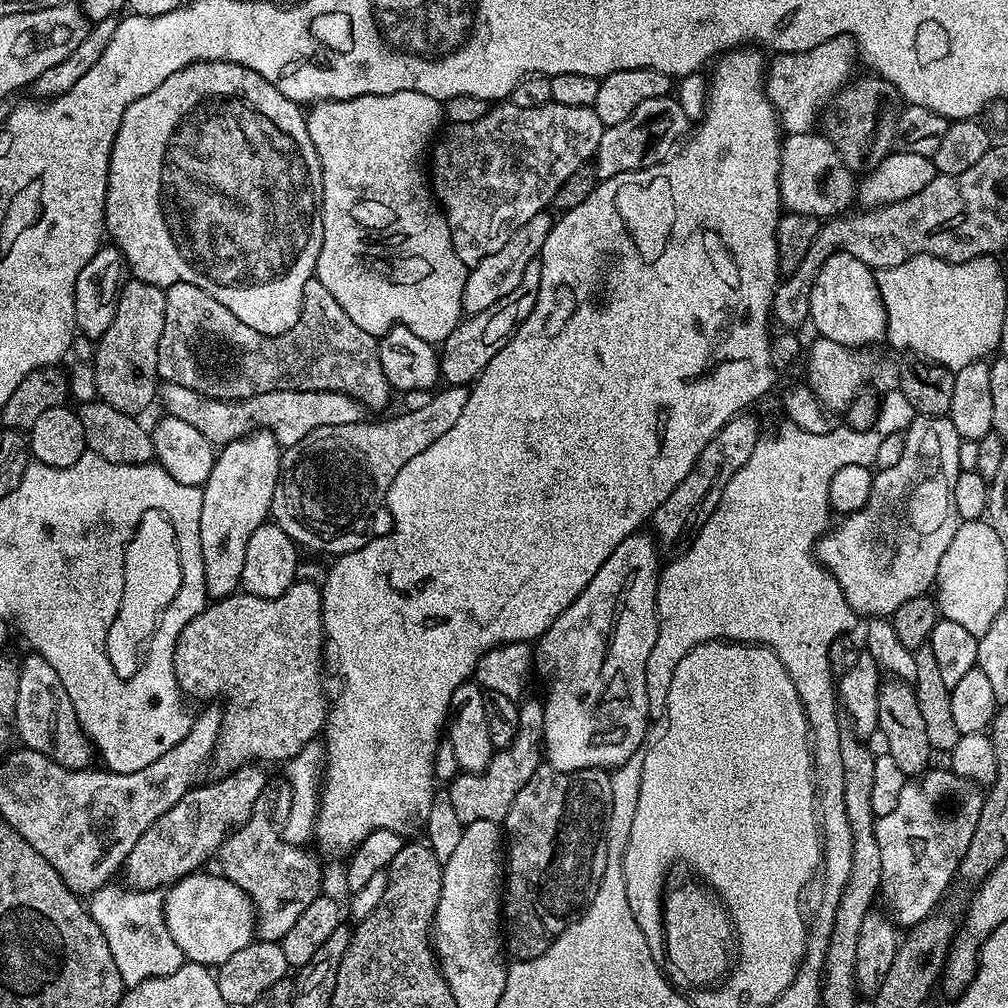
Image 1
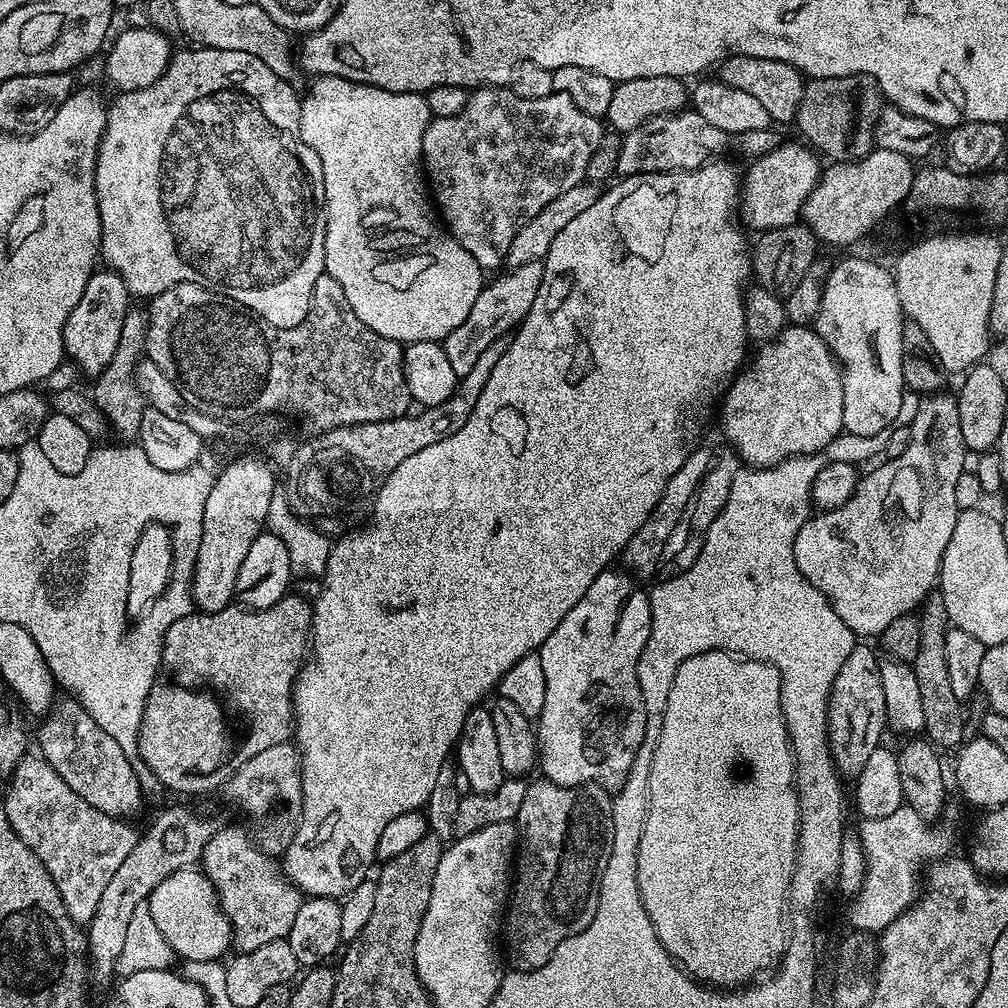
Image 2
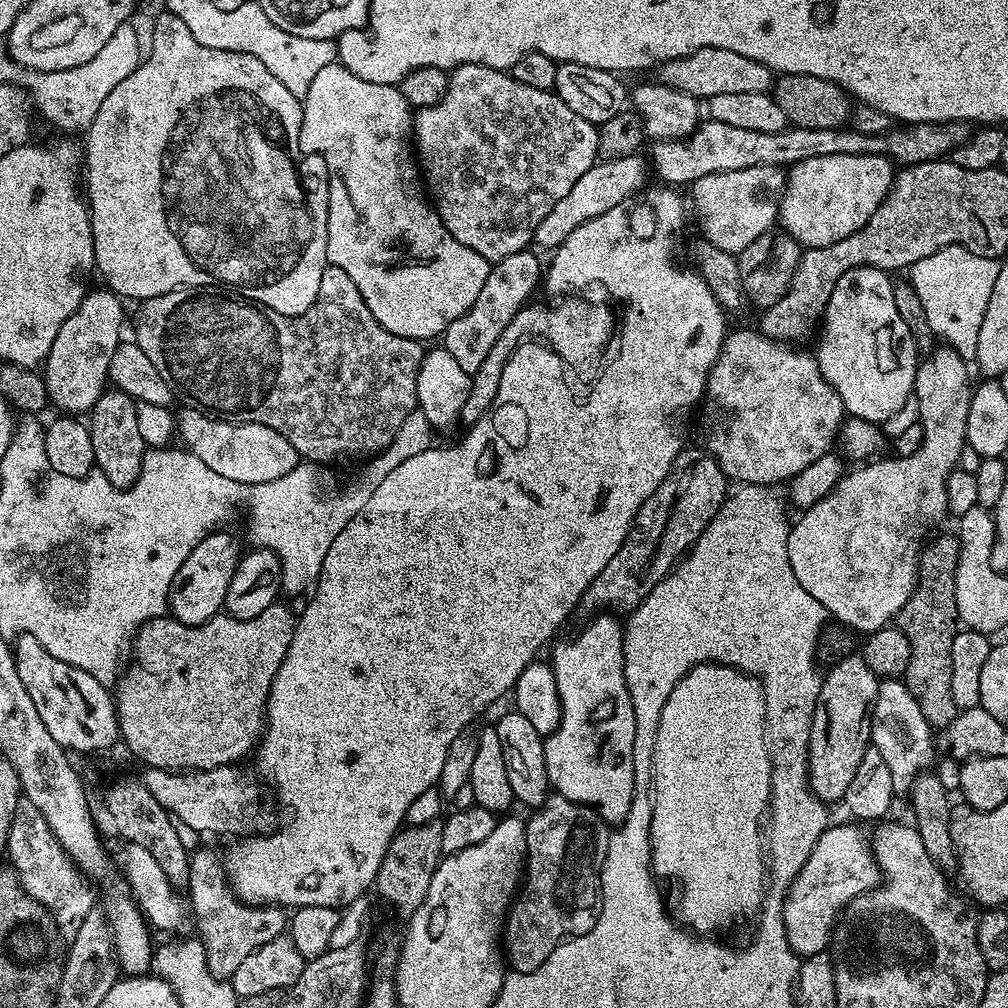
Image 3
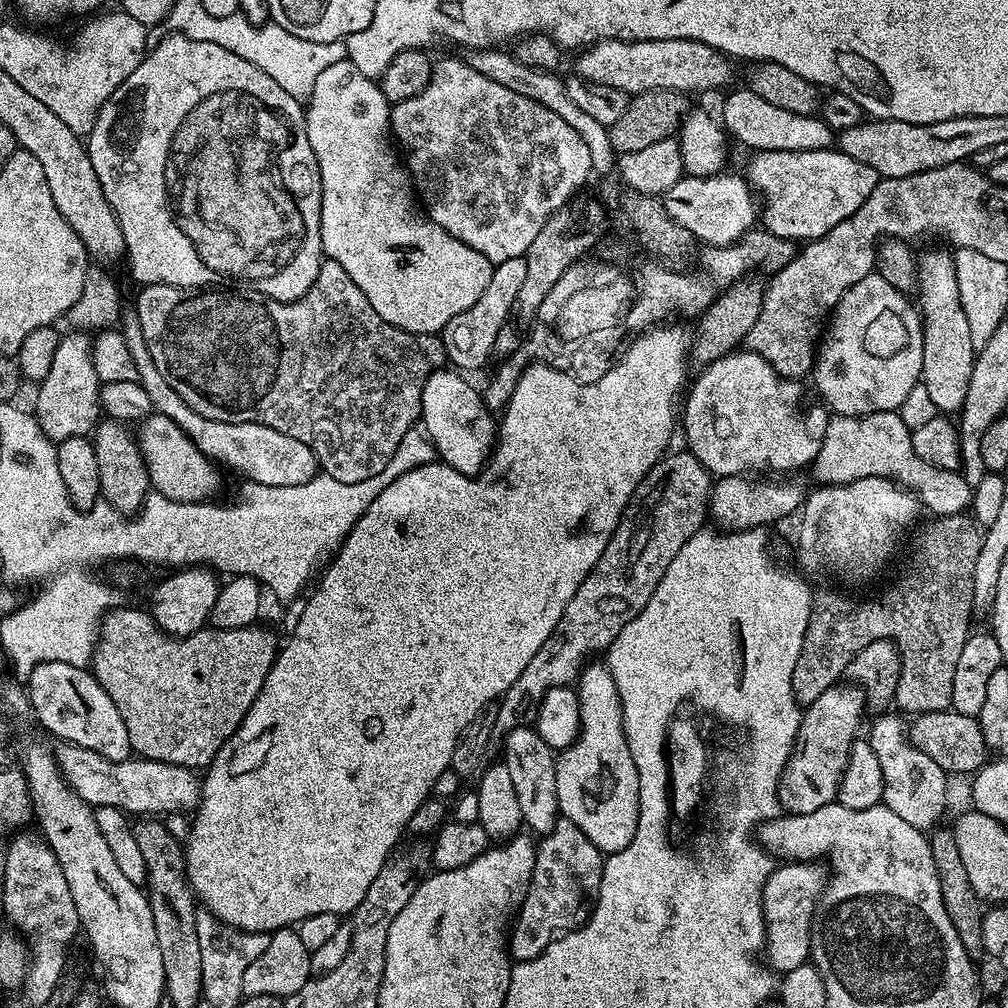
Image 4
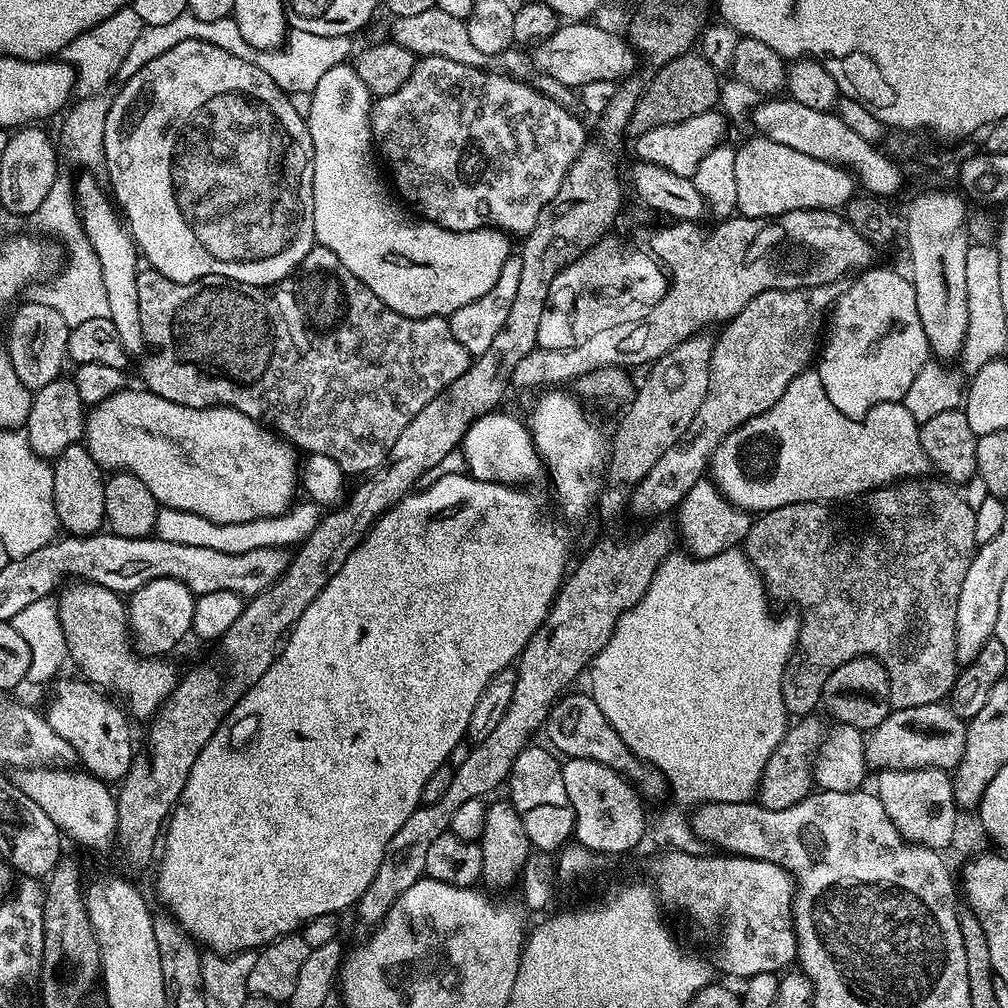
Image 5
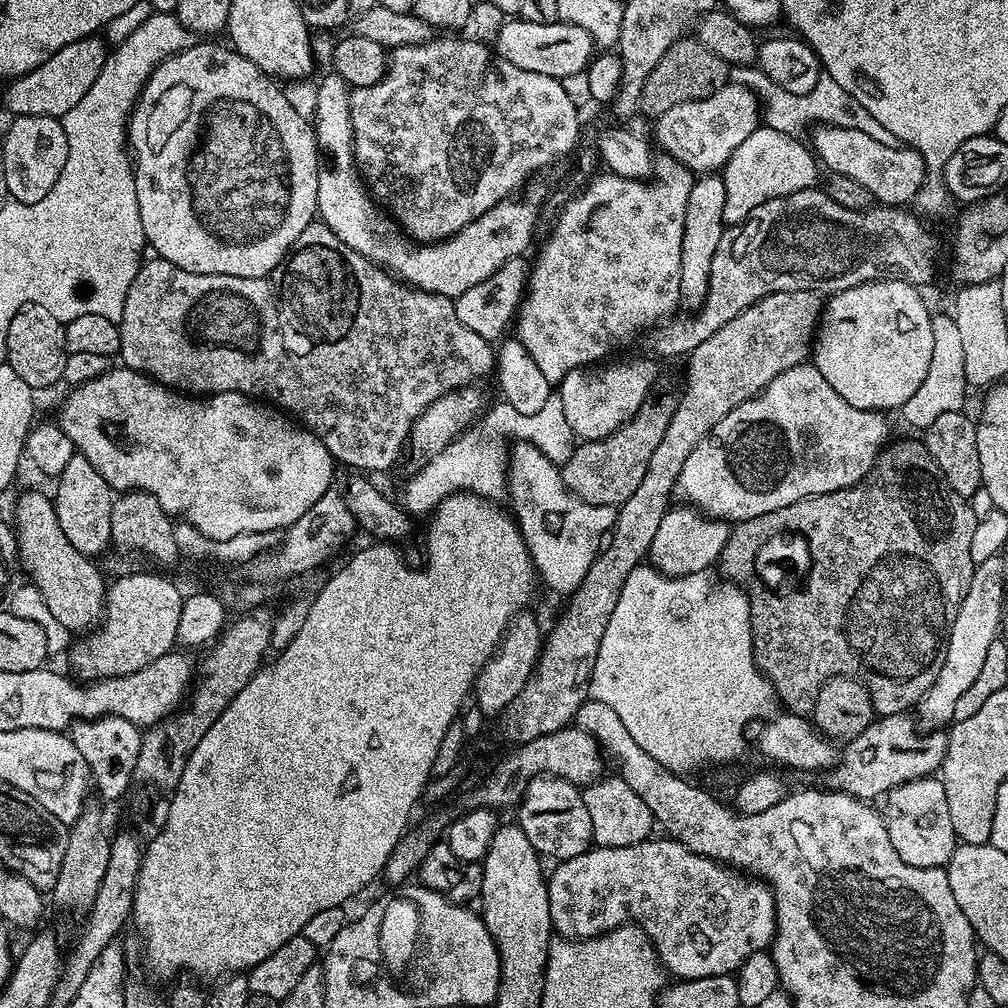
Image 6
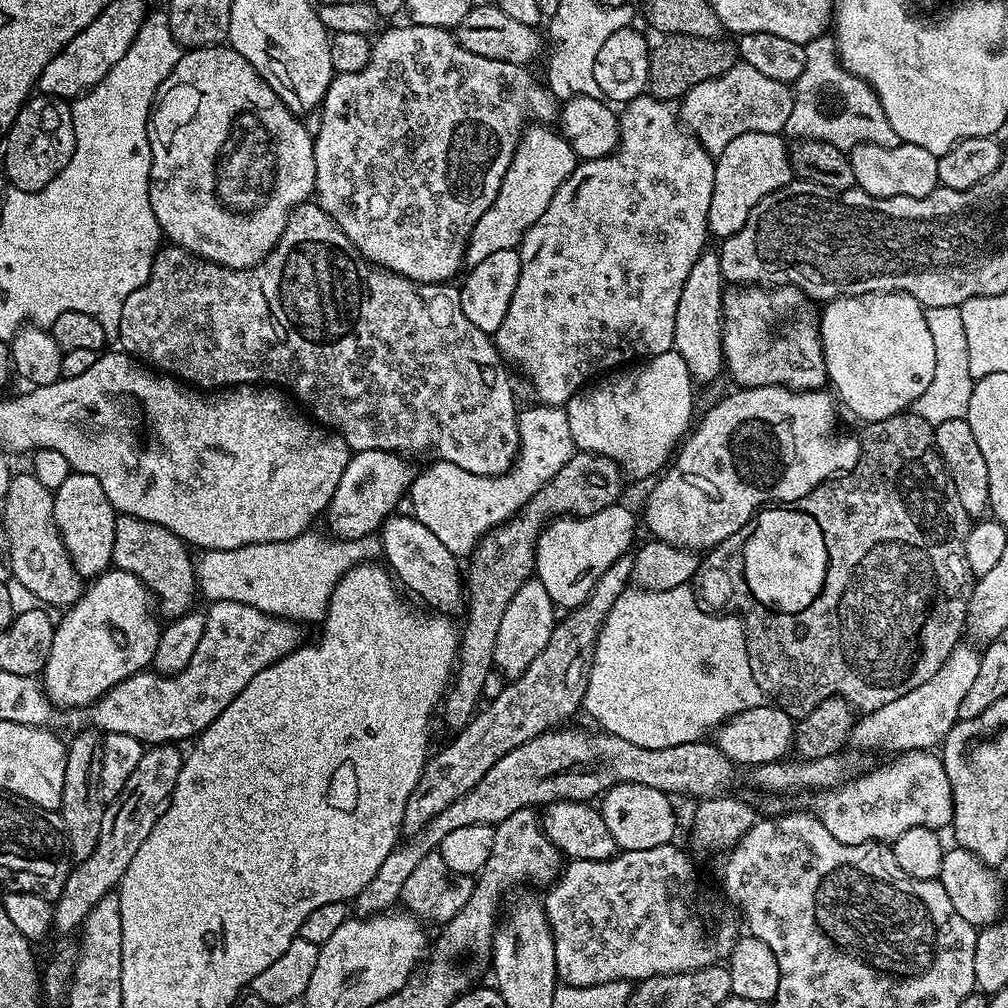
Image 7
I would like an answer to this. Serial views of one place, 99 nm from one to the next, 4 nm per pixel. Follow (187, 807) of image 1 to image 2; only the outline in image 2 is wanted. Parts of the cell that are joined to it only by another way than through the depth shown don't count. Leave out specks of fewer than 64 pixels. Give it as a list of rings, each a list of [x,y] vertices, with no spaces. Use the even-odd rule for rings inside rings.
[[[176,804],[173,808],[162,809],[152,829],[137,839],[134,850],[130,850],[130,855],[122,861],[122,866],[118,866],[114,878],[110,878],[106,890],[102,890],[98,910],[94,910],[94,918],[86,925],[88,963],[93,985],[113,983],[112,975],[117,975],[119,955],[126,939],[126,926],[130,926],[134,910],[147,901],[148,895],[154,886],[158,886],[158,882],[162,882],[162,878],[170,878],[170,874],[178,870],[199,865],[213,831],[214,824],[206,817],[199,816],[192,808]]]

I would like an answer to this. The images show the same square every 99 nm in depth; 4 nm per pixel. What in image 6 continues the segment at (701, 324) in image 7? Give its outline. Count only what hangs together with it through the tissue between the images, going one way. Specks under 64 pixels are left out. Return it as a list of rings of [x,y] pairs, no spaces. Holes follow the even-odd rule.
[[[700,174],[693,179],[690,198],[686,202],[686,226],[682,234],[682,270],[680,271],[680,304],[688,310],[698,310],[704,305],[710,284],[710,262],[714,262],[714,250],[718,250],[718,242],[722,242],[722,234],[726,231],[724,211],[726,210],[726,186],[723,175]]]

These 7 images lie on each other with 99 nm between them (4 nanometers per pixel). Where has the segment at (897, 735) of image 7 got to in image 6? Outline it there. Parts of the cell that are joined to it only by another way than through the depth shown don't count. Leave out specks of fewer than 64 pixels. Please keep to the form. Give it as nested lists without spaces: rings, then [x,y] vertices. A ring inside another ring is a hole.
[[[999,555],[986,558],[986,562],[973,567],[970,586],[958,606],[958,614],[954,614],[954,626],[950,626],[950,638],[946,658],[942,662],[942,670],[938,670],[938,678],[934,678],[934,686],[930,686],[930,690],[920,699],[918,705],[920,711],[918,720],[925,729],[940,730],[953,723],[952,715],[958,697],[970,687],[974,678],[978,678],[990,642],[998,638],[996,627],[999,626],[1000,615],[1004,612],[1004,592],[1000,589],[1001,574],[1002,562]]]

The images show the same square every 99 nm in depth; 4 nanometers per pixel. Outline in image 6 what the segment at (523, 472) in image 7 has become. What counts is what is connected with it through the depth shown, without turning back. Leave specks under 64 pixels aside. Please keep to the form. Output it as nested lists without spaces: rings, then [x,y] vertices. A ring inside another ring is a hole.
[[[552,392],[546,405],[533,416],[519,413],[503,400],[496,402],[467,431],[452,440],[442,453],[421,465],[416,470],[417,473],[411,476],[404,488],[404,500],[402,499],[406,512],[414,516],[427,515],[446,497],[460,491],[471,492],[472,495],[483,496],[485,499],[499,499],[498,496],[502,496],[507,487],[509,438],[534,445],[557,466],[563,466],[569,460],[576,445],[576,437],[570,430],[558,392]]]

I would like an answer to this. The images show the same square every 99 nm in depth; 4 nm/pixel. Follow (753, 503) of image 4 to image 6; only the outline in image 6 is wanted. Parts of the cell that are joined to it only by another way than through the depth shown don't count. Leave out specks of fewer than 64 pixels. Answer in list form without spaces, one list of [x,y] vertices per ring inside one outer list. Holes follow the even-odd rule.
[[[680,506],[684,508],[669,507],[668,513],[662,518],[658,530],[654,533],[654,542],[650,542],[647,559],[653,568],[657,568],[663,576],[685,576],[695,572],[708,572],[719,561],[722,550],[728,541],[729,525],[715,516],[705,516],[698,508]]]

